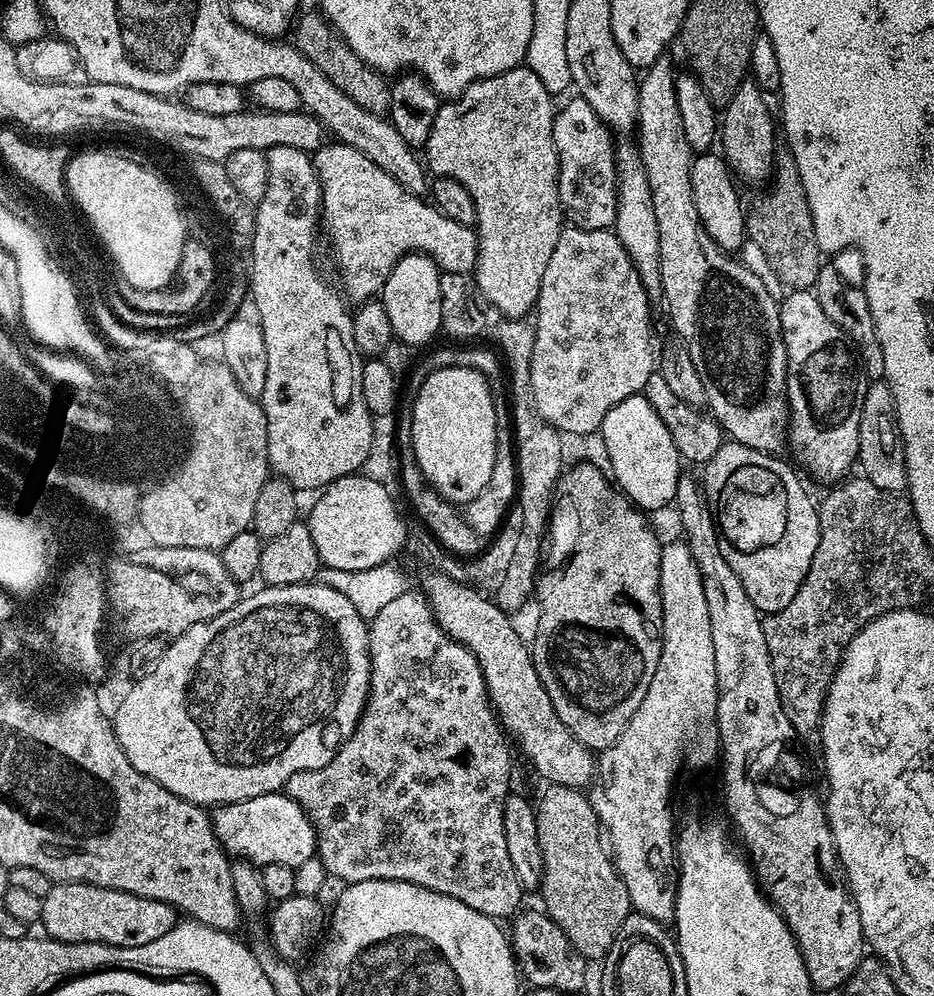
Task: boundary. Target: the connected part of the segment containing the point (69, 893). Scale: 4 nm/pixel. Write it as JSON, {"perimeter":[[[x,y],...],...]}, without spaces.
{"perimeter":[[[53,883],[50,891],[42,898],[42,914],[40,924],[47,935],[54,940],[67,944],[86,942],[87,944],[109,944],[119,948],[146,946],[146,942],[154,942],[154,938],[162,938],[178,923],[178,913],[172,905],[158,902],[150,898],[142,898],[138,894],[126,894],[122,890],[110,890],[93,884],[61,884]]]}

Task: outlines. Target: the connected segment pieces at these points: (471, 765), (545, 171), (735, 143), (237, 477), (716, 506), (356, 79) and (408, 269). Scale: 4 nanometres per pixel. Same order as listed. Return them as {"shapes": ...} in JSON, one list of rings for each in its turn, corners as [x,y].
{"shapes":[[[[420,590],[403,592],[368,624],[368,653],[372,677],[368,687],[368,700],[364,703],[364,713],[356,723],[354,734],[341,744],[326,766],[318,770],[290,774],[283,787],[287,796],[298,802],[298,806],[302,806],[302,810],[310,818],[316,831],[316,851],[321,862],[326,866],[328,874],[344,879],[347,885],[367,880],[401,880],[429,888],[438,894],[446,894],[450,898],[458,898],[458,902],[466,902],[470,910],[478,910],[478,914],[486,914],[497,922],[515,917],[522,908],[522,889],[518,874],[514,874],[510,853],[506,851],[506,830],[502,830],[502,810],[510,795],[508,783],[512,780],[512,756],[508,753],[509,741],[500,726],[496,709],[488,701],[484,675],[474,654],[457,640],[451,640],[441,630],[432,613],[432,607],[428,605],[428,597]]],[[[527,66],[482,78],[462,95],[441,103],[434,126],[430,126],[430,138],[422,149],[427,171],[433,177],[445,176],[462,182],[470,190],[470,198],[474,198],[478,242],[474,279],[481,297],[489,305],[492,303],[504,318],[524,318],[535,309],[542,273],[566,227],[560,206],[560,163],[552,133],[557,109],[552,108],[552,100],[553,93],[542,86],[542,78]]],[[[745,78],[722,108],[722,119],[718,124],[718,148],[733,177],[741,185],[764,186],[772,179],[773,160],[778,147],[778,124],[772,121],[772,112],[764,100],[767,100],[765,93],[761,92],[756,81]]],[[[216,362],[208,367],[199,369],[199,374],[204,380],[200,380],[200,392],[196,398],[197,410],[197,442],[195,443],[195,452],[192,452],[191,459],[188,460],[188,468],[180,473],[180,480],[161,493],[150,491],[142,498],[138,511],[138,524],[144,527],[144,532],[149,536],[148,540],[158,547],[198,547],[200,550],[217,551],[226,546],[226,542],[231,542],[237,534],[249,531],[252,527],[254,518],[254,502],[258,502],[258,494],[262,490],[264,483],[270,479],[270,469],[268,467],[268,438],[266,436],[266,414],[261,406],[259,399],[250,397],[238,386],[234,374],[230,374],[228,367],[222,362]]],[[[729,439],[702,468],[704,497],[708,499],[708,505],[714,514],[718,550],[722,550],[722,558],[726,558],[730,570],[738,574],[738,582],[742,582],[746,594],[750,594],[750,602],[754,602],[754,606],[762,614],[777,612],[790,606],[794,594],[798,594],[810,570],[810,562],[814,562],[814,550],[818,550],[820,537],[817,501],[808,497],[795,470],[780,458],[779,455],[760,452],[757,448]]],[[[319,11],[306,12],[294,25],[296,49],[306,58],[310,58],[310,62],[314,62],[314,66],[318,66],[318,70],[322,70],[322,74],[326,74],[326,78],[330,78],[330,82],[334,82],[334,86],[338,86],[338,90],[346,94],[346,98],[354,98],[354,102],[358,102],[362,110],[370,110],[375,116],[384,116],[390,106],[390,84],[385,73],[362,62],[362,58],[358,58],[358,54],[354,54],[350,46],[346,46],[343,38]]],[[[407,252],[390,270],[382,289],[386,315],[390,317],[393,337],[413,346],[428,344],[442,329],[442,286],[440,267],[422,252]]]]}

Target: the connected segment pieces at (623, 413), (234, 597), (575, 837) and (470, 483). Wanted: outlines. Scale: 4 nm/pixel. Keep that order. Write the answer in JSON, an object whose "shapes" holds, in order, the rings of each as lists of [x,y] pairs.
{"shapes":[[[[643,394],[626,398],[626,402],[618,402],[618,406],[606,414],[598,436],[604,439],[607,467],[615,487],[637,508],[664,508],[675,501],[682,461],[674,446],[674,438],[670,438],[670,430],[666,430],[662,418],[658,418],[654,406],[646,402]]],[[[120,558],[113,559],[106,568],[108,603],[111,611],[120,619],[124,632],[139,642],[148,637],[175,638],[181,636],[190,626],[198,622],[213,620],[212,612],[222,614],[220,608],[230,610],[242,599],[239,583],[212,584],[204,596],[188,596],[184,588],[176,588],[172,580],[164,580],[160,572],[148,572],[148,568],[132,568],[132,564],[122,563]]],[[[548,784],[541,794],[540,801],[535,801],[536,826],[538,828],[538,846],[542,850],[544,873],[540,879],[538,896],[544,899],[543,911],[560,927],[562,934],[570,938],[574,950],[583,954],[589,962],[603,961],[610,950],[622,922],[633,911],[630,894],[612,864],[612,857],[602,835],[600,819],[594,814],[592,803],[579,788]]],[[[457,364],[443,367],[434,369],[421,382],[420,388],[415,389],[416,400],[410,406],[414,454],[426,483],[434,490],[438,490],[438,494],[454,506],[463,506],[478,498],[478,494],[482,494],[482,486],[490,482],[490,474],[494,471],[496,415],[488,380],[482,375],[479,367],[463,368]]]]}

